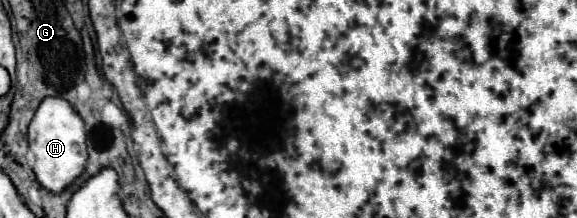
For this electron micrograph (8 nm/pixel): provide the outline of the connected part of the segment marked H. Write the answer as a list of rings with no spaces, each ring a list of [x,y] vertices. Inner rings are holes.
[[[45,98],[37,108],[29,124],[29,150],[35,156],[33,172],[37,182],[53,192],[63,192],[75,178],[79,178],[87,164],[87,146],[85,146],[85,124],[75,112],[75,108],[63,98]]]

